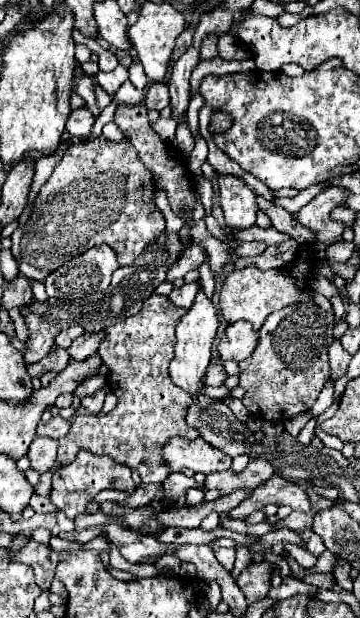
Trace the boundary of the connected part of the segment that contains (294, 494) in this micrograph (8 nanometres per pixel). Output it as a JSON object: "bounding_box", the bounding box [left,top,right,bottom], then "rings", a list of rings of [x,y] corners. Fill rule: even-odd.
{"bounding_box":[229,477,313,519],"rings":[[[273,477],[265,485],[261,485],[259,489],[253,489],[249,499],[245,499],[229,515],[235,517],[235,519],[245,519],[251,511],[261,509],[267,503],[275,503],[279,507],[281,505],[289,505],[291,509],[297,509],[297,511],[303,511],[303,513],[313,511],[309,495],[307,495],[307,491],[301,485]]]}

